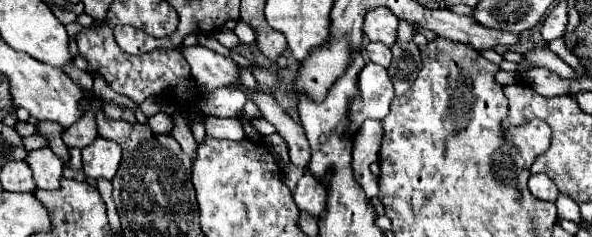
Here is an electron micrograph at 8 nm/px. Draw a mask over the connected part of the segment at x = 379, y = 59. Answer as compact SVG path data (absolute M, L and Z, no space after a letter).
M370 42L370 44L366 46L366 52L368 52L368 56L370 56L372 62L376 62L376 64L380 64L380 66L384 66L384 68L388 68L390 62L392 62L390 48L384 46L384 44L380 44L380 42Z

